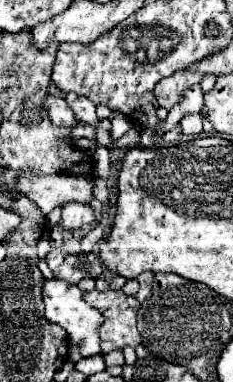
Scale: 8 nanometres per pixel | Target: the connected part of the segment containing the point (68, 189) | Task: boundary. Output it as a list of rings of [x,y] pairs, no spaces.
[[[24,175],[18,181],[18,189],[46,215],[68,201],[84,201],[84,205],[90,205],[94,197],[92,179],[82,175]]]

